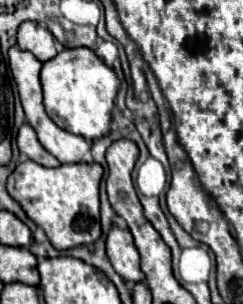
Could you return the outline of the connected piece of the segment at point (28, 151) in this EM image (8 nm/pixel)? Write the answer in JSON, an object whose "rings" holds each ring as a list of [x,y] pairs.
{"rings":[[[24,124],[20,128],[20,134],[18,134],[18,150],[22,154],[26,154],[30,160],[34,160],[34,162],[38,162],[42,166],[50,166],[50,168],[60,166],[60,162],[40,146],[40,142],[36,138],[36,132],[28,124]]]}

